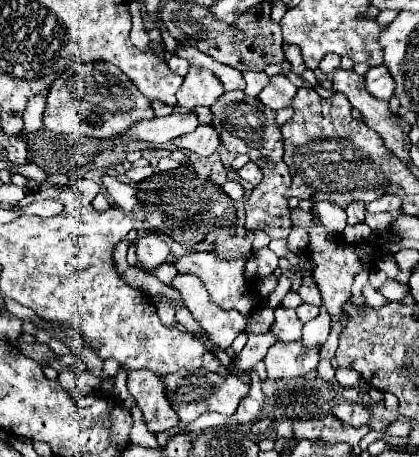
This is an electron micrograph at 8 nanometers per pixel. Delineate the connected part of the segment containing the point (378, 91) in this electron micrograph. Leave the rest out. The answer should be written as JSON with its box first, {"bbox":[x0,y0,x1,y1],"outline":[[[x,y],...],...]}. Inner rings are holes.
{"bbox":[364,65,394,101],"outline":[[[378,65],[378,67],[372,67],[366,75],[364,75],[364,81],[366,81],[366,89],[378,97],[380,101],[388,101],[394,93],[394,81],[390,77],[390,73],[386,71],[384,65]]]}

